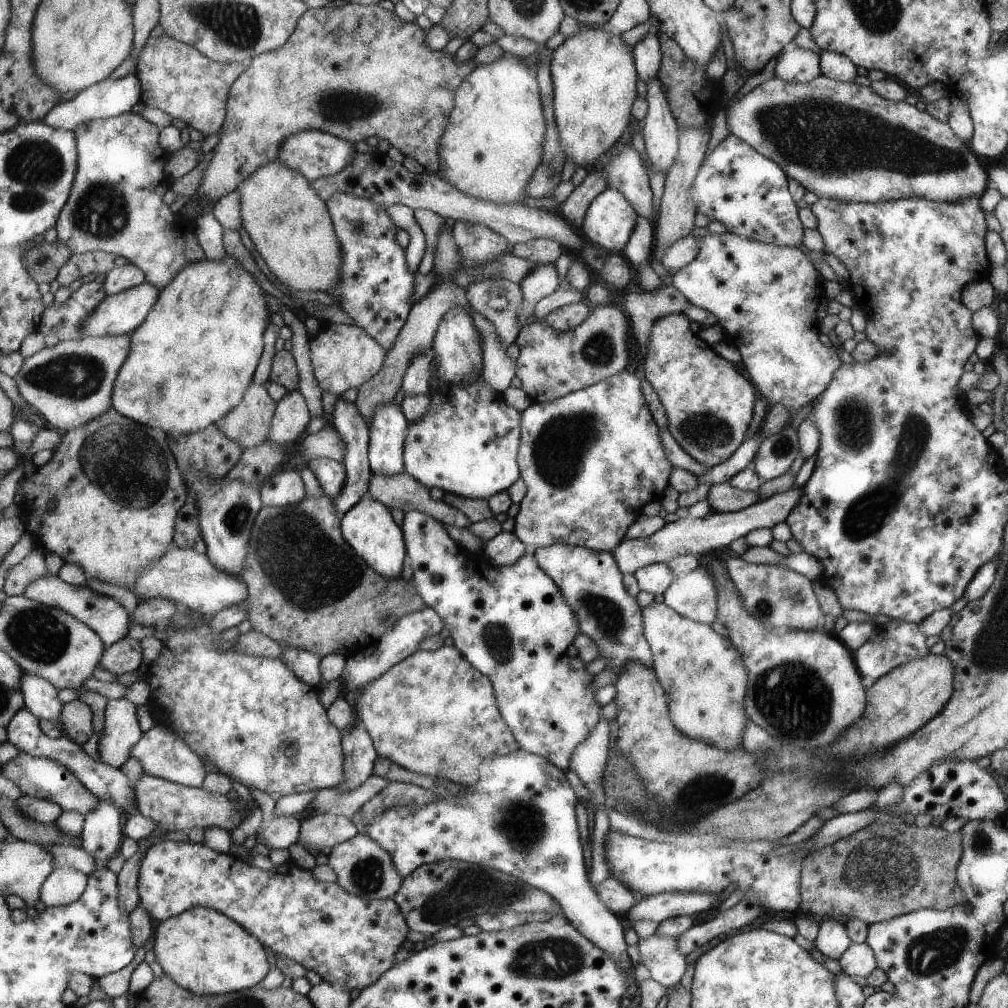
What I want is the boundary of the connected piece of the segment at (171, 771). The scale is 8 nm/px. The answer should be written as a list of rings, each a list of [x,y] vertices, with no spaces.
[[[156,725],[143,732],[139,741],[131,746],[131,758],[135,758],[141,764],[143,773],[155,776],[159,780],[200,788],[203,778],[206,778],[199,754],[195,754],[187,744],[183,743],[183,738],[179,738],[173,728],[168,728],[166,725]]]

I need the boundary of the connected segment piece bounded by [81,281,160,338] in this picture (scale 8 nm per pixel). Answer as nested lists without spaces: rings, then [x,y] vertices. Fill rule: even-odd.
[[[147,282],[115,295],[108,295],[95,312],[83,322],[81,336],[105,337],[131,335],[158,301],[160,290]]]

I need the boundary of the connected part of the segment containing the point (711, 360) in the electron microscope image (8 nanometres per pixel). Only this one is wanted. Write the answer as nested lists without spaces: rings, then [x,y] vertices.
[[[667,314],[653,322],[641,366],[643,378],[655,390],[663,406],[669,434],[686,454],[711,467],[724,462],[737,450],[753,418],[755,388],[733,364],[717,356],[703,340],[691,334],[685,315]]]

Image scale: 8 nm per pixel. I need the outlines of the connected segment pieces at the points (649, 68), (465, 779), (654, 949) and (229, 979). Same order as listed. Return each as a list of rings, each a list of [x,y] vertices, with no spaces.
[[[648,31],[631,51],[637,76],[644,83],[655,78],[659,70],[661,54],[657,35],[653,31]]]
[[[442,645],[433,651],[417,649],[379,674],[375,680],[363,684],[359,692],[355,692],[353,706],[361,728],[371,738],[376,755],[391,760],[405,770],[435,776],[461,787],[473,784],[481,775],[481,766],[487,762],[485,758],[519,749],[510,728],[499,714],[498,706],[495,706],[493,684],[451,646]]]
[[[654,932],[647,938],[639,938],[637,946],[631,952],[632,957],[647,968],[650,979],[665,989],[683,983],[689,976],[684,956],[677,950],[676,938]]]
[[[197,907],[154,925],[155,961],[175,984],[192,994],[217,995],[258,985],[269,971],[261,942],[233,919],[209,908]]]

